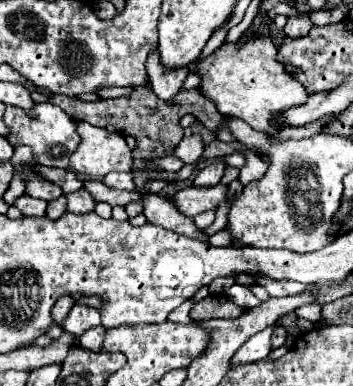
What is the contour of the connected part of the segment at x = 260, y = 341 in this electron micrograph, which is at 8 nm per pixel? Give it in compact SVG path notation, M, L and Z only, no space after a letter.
M273 326L271 328L265 328L261 332L257 332L255 336L251 336L237 352L235 356L231 358L233 364L249 364L253 360L263 360L269 356L269 352L273 350L271 348L271 334L273 334Z

